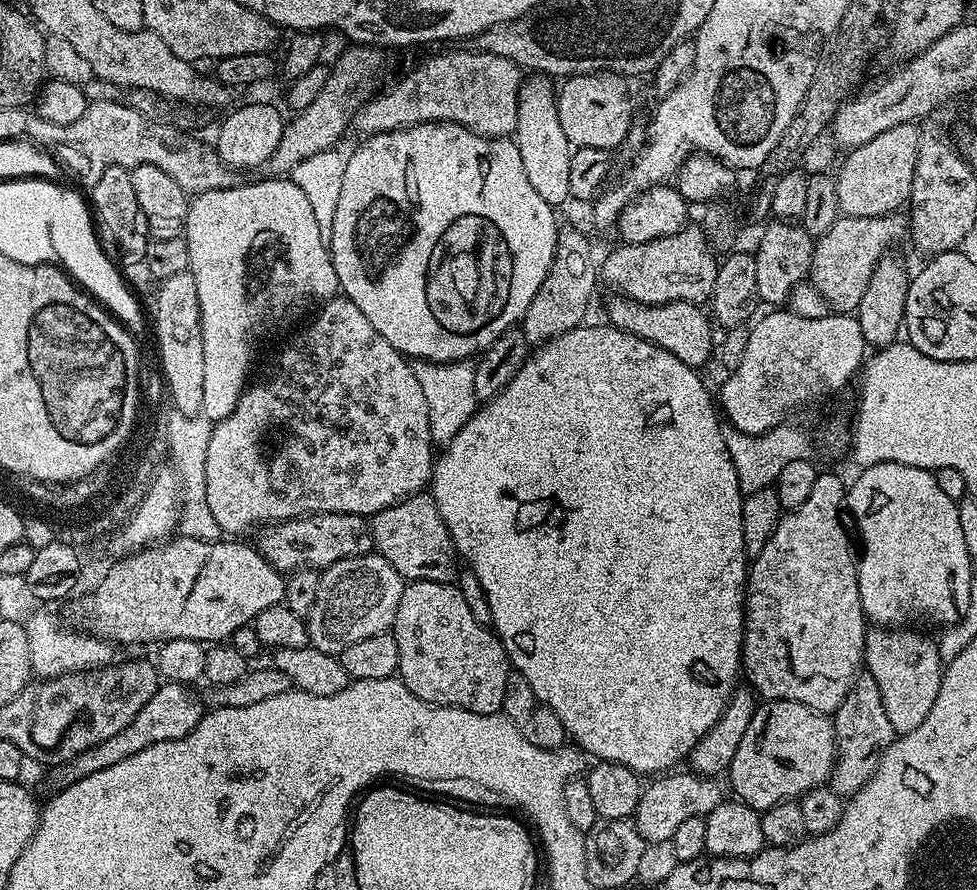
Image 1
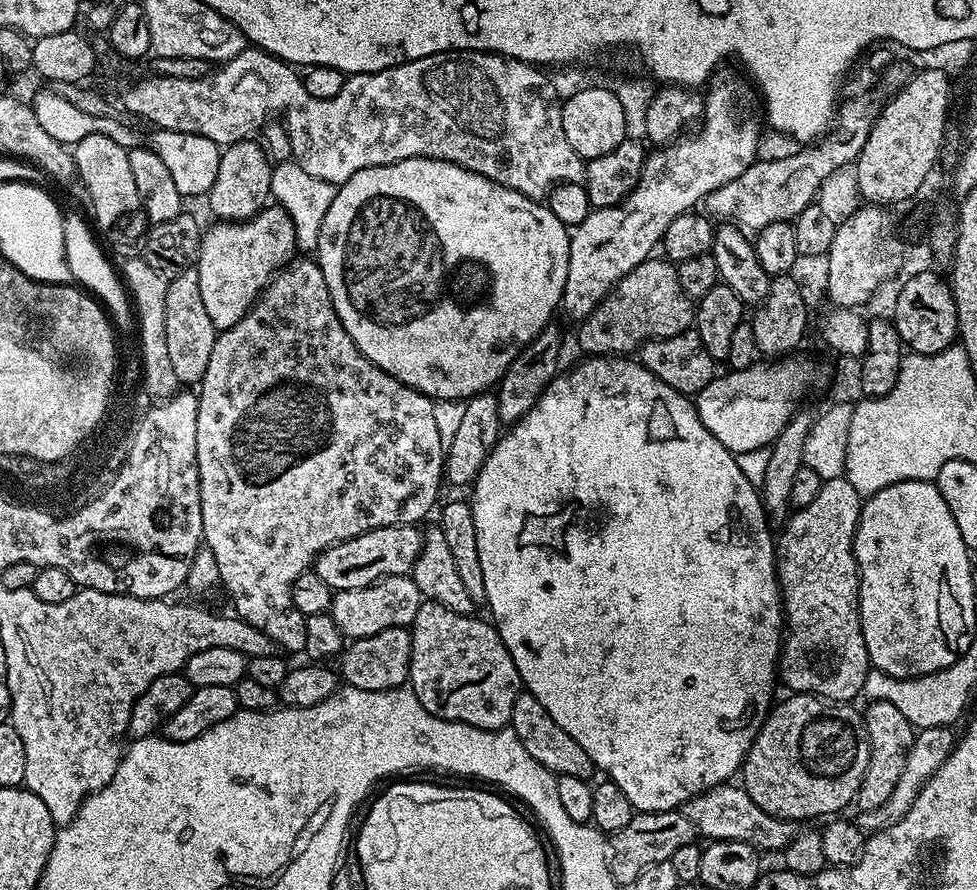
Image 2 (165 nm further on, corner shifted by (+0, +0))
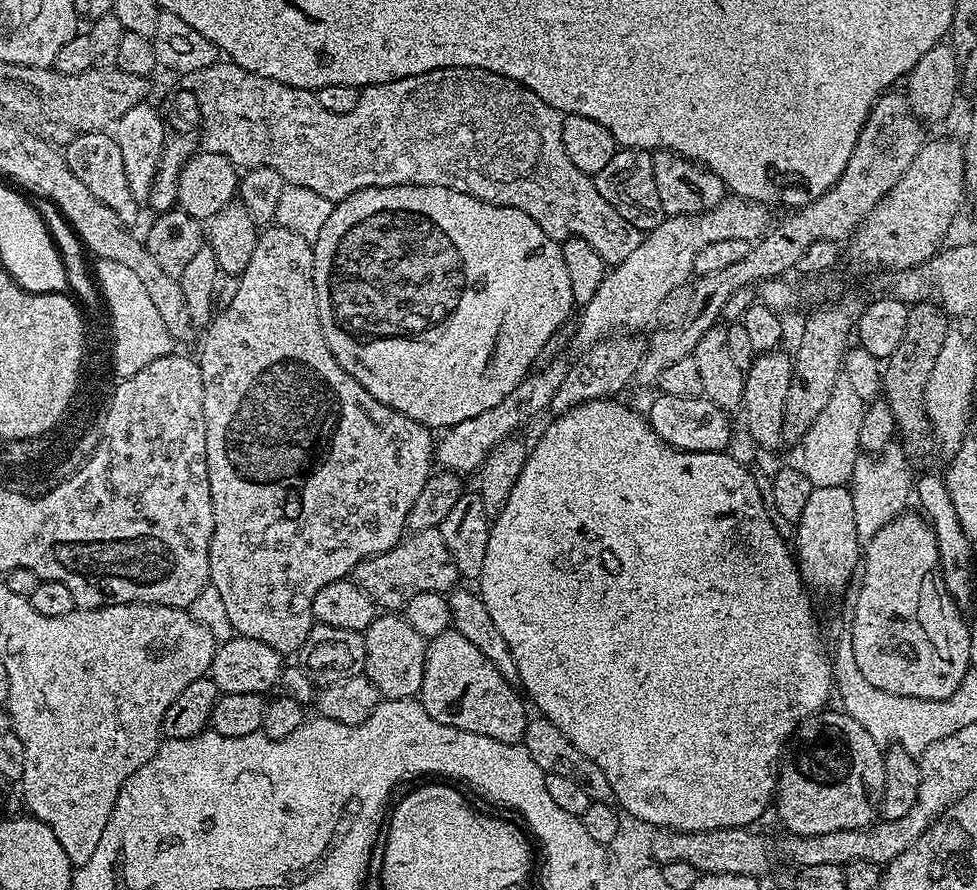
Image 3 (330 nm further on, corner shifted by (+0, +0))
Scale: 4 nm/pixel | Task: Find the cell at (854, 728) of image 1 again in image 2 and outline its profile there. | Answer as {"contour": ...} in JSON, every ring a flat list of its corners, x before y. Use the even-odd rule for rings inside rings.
{"contour":[[874,700,867,706,869,708,863,709,862,715,864,717,864,730,868,735,868,765,866,766,866,774,862,778,862,784,858,786,854,801,855,807,861,812,878,810,878,806,882,806,888,801,890,794,894,794,894,786,898,786,898,778,902,778,902,769,906,766,906,758,914,735,911,722,906,718,906,714,902,714,902,710,898,710,898,706,890,706,890,702,885,700]]}

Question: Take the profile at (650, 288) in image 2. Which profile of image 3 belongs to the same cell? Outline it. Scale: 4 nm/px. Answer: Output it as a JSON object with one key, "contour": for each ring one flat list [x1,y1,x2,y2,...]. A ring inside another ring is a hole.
{"contour":[[616,334,598,343,585,347,576,361,571,361,566,378,562,378,562,386,552,399,551,411,556,414,569,412,579,404,591,400,606,400,619,397,620,391,633,381,636,370,642,362,645,341,632,334]]}

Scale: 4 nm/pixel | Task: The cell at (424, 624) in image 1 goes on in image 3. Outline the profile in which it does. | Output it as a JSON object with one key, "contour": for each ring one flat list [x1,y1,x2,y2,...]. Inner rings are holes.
{"contour":[[455,630,431,637,427,646,426,670,422,674,418,697,426,714,430,714,430,718,440,724,454,726,470,734,482,734,503,744,521,743,530,713,524,709,525,701,521,693,509,680,502,678,494,662,485,658,472,643,466,642,466,638,462,638,462,634]]}

